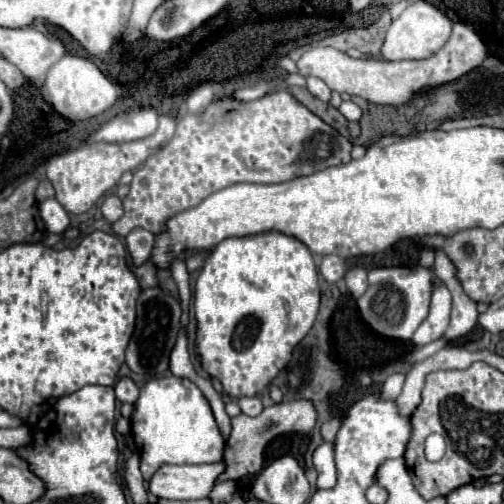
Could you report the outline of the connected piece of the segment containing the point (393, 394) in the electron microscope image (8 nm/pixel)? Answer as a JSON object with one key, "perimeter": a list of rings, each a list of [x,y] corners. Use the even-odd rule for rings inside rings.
{"perimeter":[[[401,373],[391,375],[391,377],[383,383],[383,389],[379,391],[379,399],[397,399],[397,395],[401,393],[403,381],[405,381],[405,375],[401,375]]]}

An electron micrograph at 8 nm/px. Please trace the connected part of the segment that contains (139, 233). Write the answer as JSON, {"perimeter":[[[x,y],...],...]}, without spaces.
{"perimeter":[[[133,229],[127,235],[127,251],[129,251],[135,267],[141,267],[149,259],[151,247],[153,247],[153,233],[151,231]]]}

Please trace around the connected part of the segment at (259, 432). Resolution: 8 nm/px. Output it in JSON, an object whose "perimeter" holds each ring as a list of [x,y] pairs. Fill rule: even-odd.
{"perimeter":[[[307,399],[283,401],[277,405],[265,407],[261,415],[257,417],[247,417],[243,413],[233,417],[231,419],[233,431],[225,443],[225,453],[223,453],[227,471],[217,479],[217,483],[225,479],[241,479],[245,475],[259,473],[263,467],[263,461],[259,461],[259,457],[263,455],[267,441],[271,441],[275,435],[281,435],[281,433],[309,433],[315,427],[315,423],[317,423],[317,409],[313,401],[307,401]]]}

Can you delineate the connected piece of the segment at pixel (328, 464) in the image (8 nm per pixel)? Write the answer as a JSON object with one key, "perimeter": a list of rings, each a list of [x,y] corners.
{"perimeter":[[[323,443],[317,447],[313,453],[313,465],[319,473],[317,487],[319,489],[329,489],[335,487],[337,483],[337,467],[333,463],[333,443]]]}

